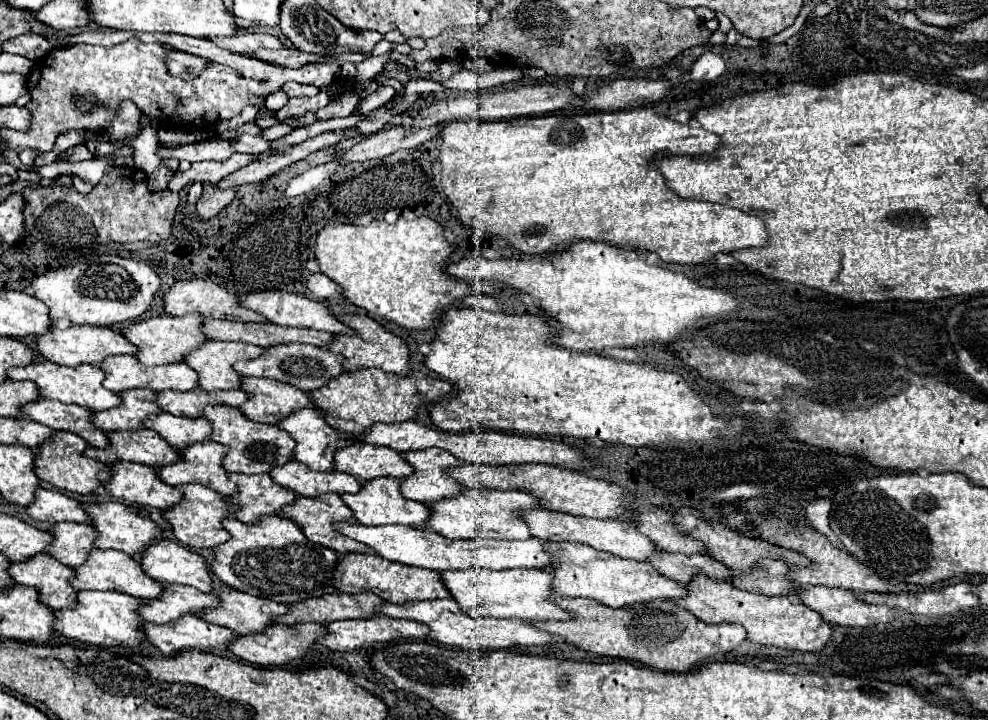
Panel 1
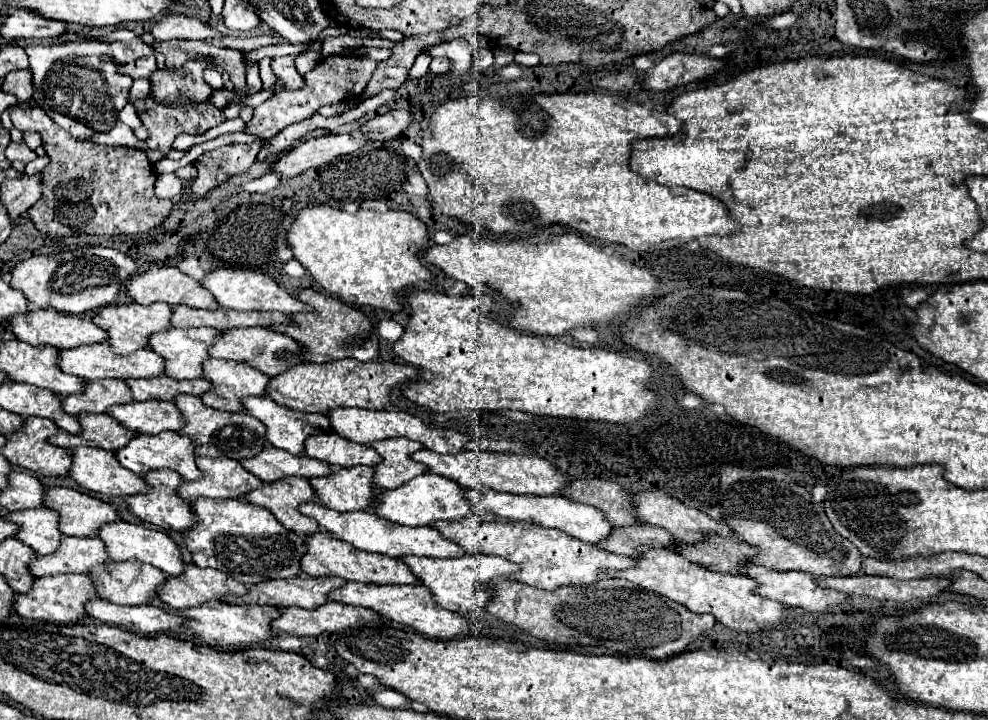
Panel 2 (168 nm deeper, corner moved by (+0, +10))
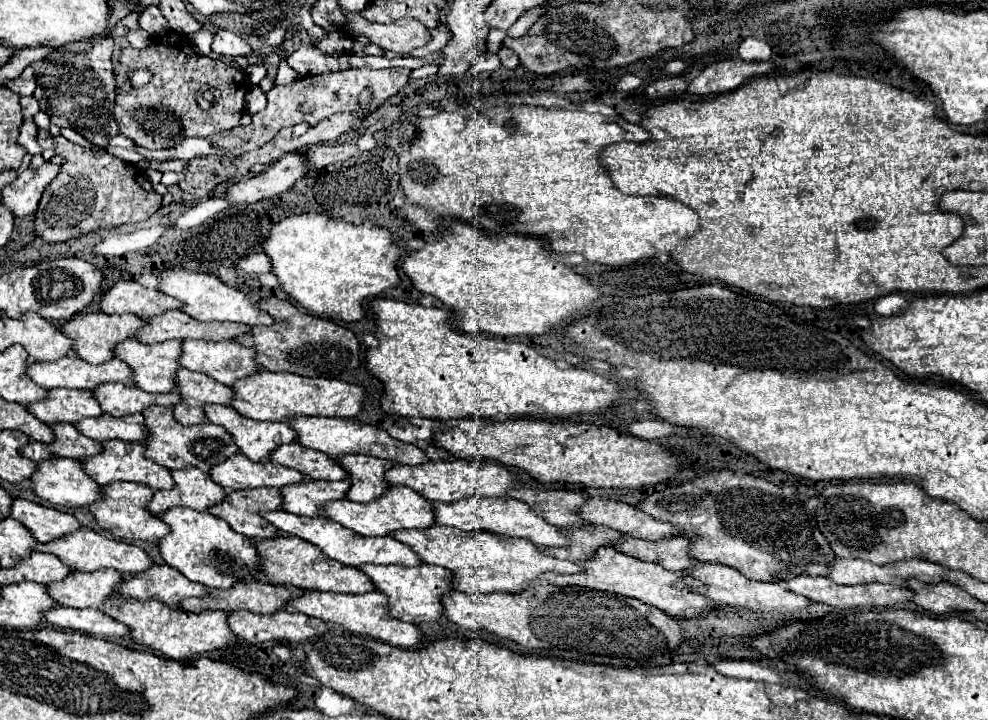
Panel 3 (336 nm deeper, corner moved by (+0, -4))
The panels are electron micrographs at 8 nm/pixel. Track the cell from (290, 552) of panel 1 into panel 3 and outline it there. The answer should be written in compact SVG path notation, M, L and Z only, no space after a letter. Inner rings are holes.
M180 506L170 508L160 518L172 528L172 532L160 540L160 554L168 566L180 570L188 580L200 582L212 590L230 588L238 580L266 582L254 540L242 536L240 532L234 532L230 524L224 524L224 520L218 520L208 512L194 512L192 508Z

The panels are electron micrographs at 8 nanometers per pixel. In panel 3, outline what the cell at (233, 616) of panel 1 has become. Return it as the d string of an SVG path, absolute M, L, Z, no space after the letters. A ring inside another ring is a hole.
M156 564L148 572L134 574L134 576L124 576L124 584L120 584L118 592L122 596L132 596L136 600L158 600L168 608L182 610L182 600L186 598L202 598L208 596L208 588L202 584L194 584L182 576L182 572L170 568L170 566L160 566Z

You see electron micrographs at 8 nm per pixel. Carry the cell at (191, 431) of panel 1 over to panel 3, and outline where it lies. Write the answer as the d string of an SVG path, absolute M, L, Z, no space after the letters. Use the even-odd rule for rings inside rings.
M102 414L98 418L82 420L76 428L96 442L104 442L104 440L144 442L148 436L148 428L144 424L142 414L130 414L130 416L122 416L122 418Z

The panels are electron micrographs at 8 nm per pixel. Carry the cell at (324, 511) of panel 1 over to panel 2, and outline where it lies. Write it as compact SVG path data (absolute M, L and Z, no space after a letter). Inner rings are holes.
M290 476L276 482L266 482L262 488L244 494L244 500L254 506L262 506L274 514L274 518L296 534L320 532L318 524L304 514L298 514L302 502L314 502L314 490L306 478Z

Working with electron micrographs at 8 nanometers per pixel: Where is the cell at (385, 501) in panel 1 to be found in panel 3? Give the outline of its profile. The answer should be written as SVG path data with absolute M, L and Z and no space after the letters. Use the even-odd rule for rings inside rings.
M306 480L302 484L288 484L282 488L282 496L284 496L282 508L298 516L316 518L322 516L322 506L326 502L346 498L348 490L350 490L350 480L340 480L340 482Z

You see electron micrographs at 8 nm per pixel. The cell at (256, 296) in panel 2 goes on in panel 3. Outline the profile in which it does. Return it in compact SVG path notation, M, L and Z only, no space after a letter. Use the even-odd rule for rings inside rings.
M166 270L162 274L162 282L158 290L180 300L184 304L182 310L200 322L218 320L218 322L240 322L240 324L250 324L250 326L274 324L274 316L270 316L268 312L262 312L258 304L250 300L250 296L246 296L244 292L232 286L226 286L212 274L200 274L200 272L188 272L188 270Z

